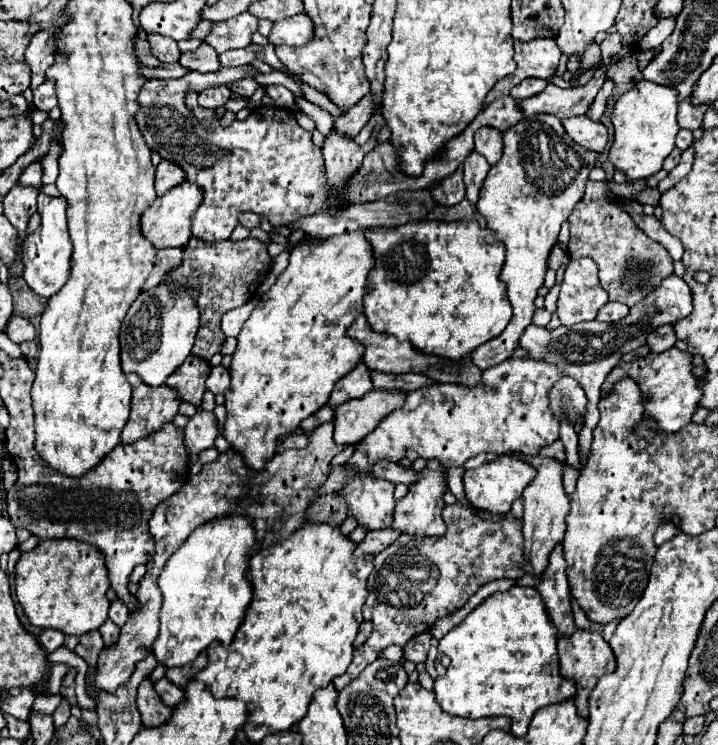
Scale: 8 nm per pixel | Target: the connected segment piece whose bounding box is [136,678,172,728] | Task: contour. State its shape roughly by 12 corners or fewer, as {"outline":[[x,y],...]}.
{"outline":[[152,680],[138,686],[136,704],[142,724],[164,724],[172,714],[156,696]]}

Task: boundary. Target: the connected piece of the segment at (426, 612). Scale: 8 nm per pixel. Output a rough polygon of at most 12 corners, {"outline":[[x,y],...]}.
{"outline":[[456,502],[444,536],[374,556],[374,630],[342,690],[496,578],[522,578],[522,522]]}

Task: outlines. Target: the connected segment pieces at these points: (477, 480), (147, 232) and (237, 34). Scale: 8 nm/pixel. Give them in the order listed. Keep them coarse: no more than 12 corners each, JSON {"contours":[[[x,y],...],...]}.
{"contours":[[[496,456],[464,472],[472,506],[506,514],[530,480],[532,464]],[[170,188],[142,214],[142,232],[156,248],[192,238],[200,188]],[[250,12],[216,22],[206,42],[218,52],[246,48],[258,30]]]}

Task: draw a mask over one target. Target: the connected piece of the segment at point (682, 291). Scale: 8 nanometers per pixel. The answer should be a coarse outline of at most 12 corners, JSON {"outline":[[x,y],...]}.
{"outline":[[672,274],[616,324],[530,324],[520,348],[580,382],[593,432],[608,372],[692,312]]}

